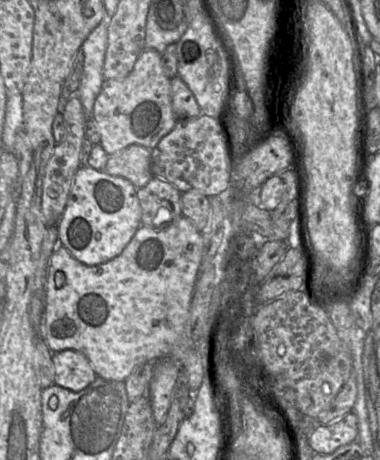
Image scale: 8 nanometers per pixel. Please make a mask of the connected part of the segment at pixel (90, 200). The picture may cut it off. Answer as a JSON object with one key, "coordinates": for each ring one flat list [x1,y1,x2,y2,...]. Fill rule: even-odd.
{"coordinates":[[81,165,72,184,65,211,57,224,60,243,87,266,99,265,118,256,141,224,137,188,127,179]]}

